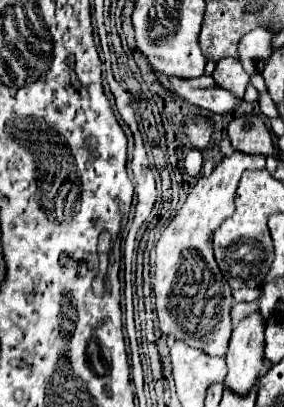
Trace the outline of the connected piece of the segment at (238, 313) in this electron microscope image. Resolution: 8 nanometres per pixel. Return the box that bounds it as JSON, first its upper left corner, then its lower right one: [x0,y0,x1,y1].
[230,297,260,321]

